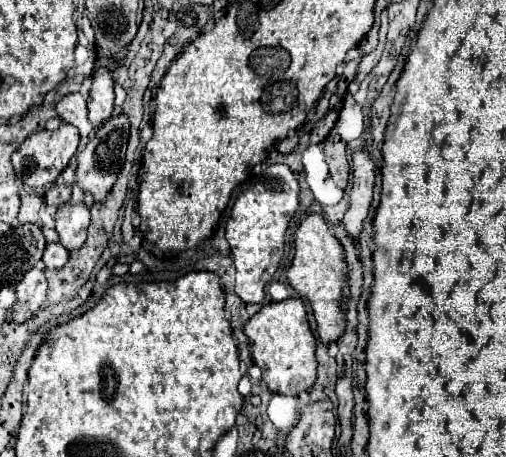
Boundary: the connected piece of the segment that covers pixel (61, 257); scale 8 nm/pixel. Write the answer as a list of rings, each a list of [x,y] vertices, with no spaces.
[[[48,243],[42,261],[46,263],[48,269],[62,269],[68,261],[68,251],[66,247],[62,247],[62,243]]]

